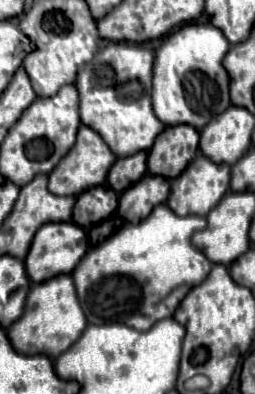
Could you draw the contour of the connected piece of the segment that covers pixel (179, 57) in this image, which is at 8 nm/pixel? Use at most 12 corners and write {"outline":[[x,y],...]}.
{"outline":[[211,23],[165,37],[153,111],[205,127],[225,111],[229,41]]}

